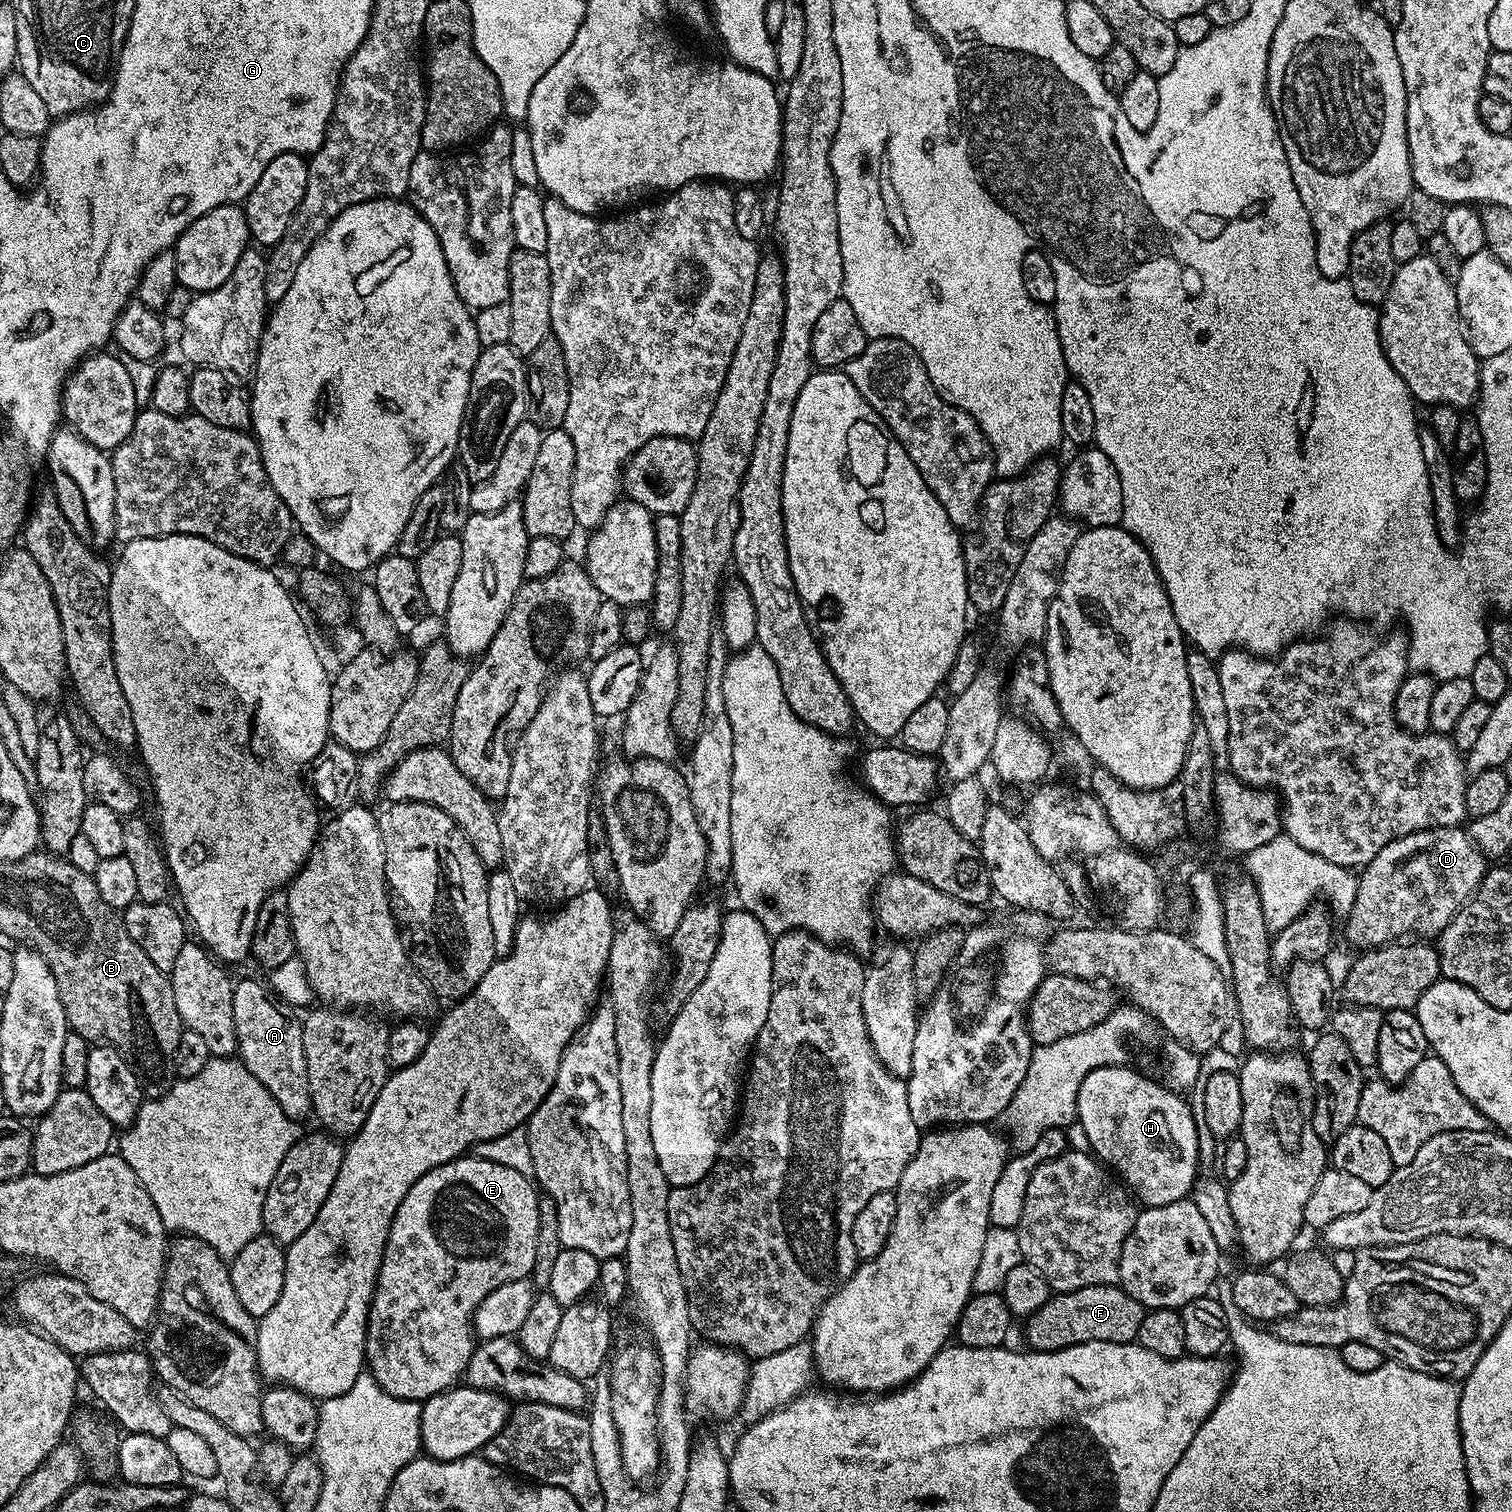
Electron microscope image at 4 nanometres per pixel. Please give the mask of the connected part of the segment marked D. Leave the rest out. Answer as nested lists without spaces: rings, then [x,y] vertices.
[[[1463,827],[1427,828],[1414,834],[1392,840],[1369,864],[1364,865],[1356,882],[1354,906],[1348,911],[1348,936],[1357,944],[1357,949],[1381,948],[1401,938],[1408,938],[1412,931],[1439,934],[1454,918],[1458,909],[1467,902],[1476,887],[1482,882],[1490,867],[1480,847],[1475,844]]]

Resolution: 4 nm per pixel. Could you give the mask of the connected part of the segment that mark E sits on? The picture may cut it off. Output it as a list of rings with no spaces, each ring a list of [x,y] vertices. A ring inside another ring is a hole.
[[[465,1154],[459,1160],[451,1160],[422,1174],[422,1178],[418,1178],[418,1182],[414,1182],[414,1186],[410,1186],[406,1198],[402,1198],[402,1206],[398,1206],[398,1210],[394,1214],[390,1234],[386,1238],[384,1257],[382,1266],[378,1270],[372,1305],[368,1311],[368,1325],[364,1339],[364,1358],[367,1371],[378,1382],[378,1386],[382,1386],[382,1390],[386,1390],[386,1394],[394,1394],[394,1398],[403,1400],[423,1402],[429,1400],[431,1396],[437,1396],[440,1392],[448,1391],[449,1388],[457,1387],[463,1381],[464,1371],[478,1343],[477,1337],[474,1335],[472,1316],[482,1302],[482,1298],[486,1298],[486,1294],[490,1294],[490,1290],[498,1290],[498,1286],[506,1286],[506,1282],[523,1280],[532,1275],[534,1246],[538,1246],[539,1209],[540,1196],[529,1177],[523,1176],[508,1166],[499,1165],[498,1162],[480,1160],[471,1154]]]

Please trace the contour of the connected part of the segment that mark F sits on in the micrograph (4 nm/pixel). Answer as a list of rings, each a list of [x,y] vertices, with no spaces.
[[[1116,1284],[1086,1286],[1073,1292],[1052,1295],[1033,1316],[1023,1321],[1024,1336],[1038,1352],[1053,1352],[1086,1342],[1133,1343],[1146,1309]]]

